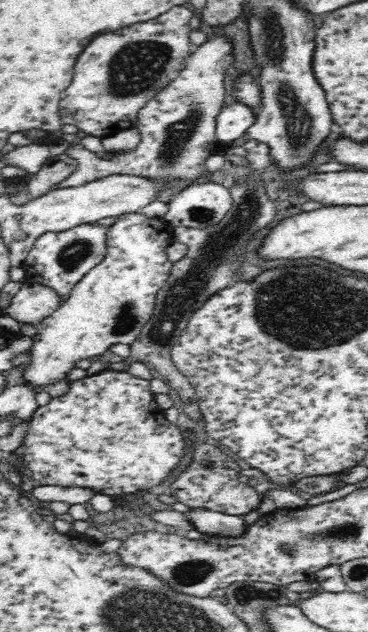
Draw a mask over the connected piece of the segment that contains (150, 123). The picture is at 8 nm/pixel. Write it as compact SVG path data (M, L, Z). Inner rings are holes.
M225 34L211 35L210 38L207 38L207 41L195 47L179 76L139 110L137 122L133 125L140 135L140 142L137 143L137 146L128 151L108 152L107 156L99 156L97 152L87 150L81 144L73 144L66 153L78 162L77 168L63 182L55 184L53 188L83 186L109 176L124 174L124 176L136 176L154 182L160 188L154 196L156 201L171 205L179 192L183 192L185 188L189 188L197 182L203 182L207 178L207 174L210 174L205 162L211 154L215 153L211 146L216 144L216 138L214 137L216 118L224 107L225 72L234 62L233 53L231 52L233 52L231 40L225 37Z

